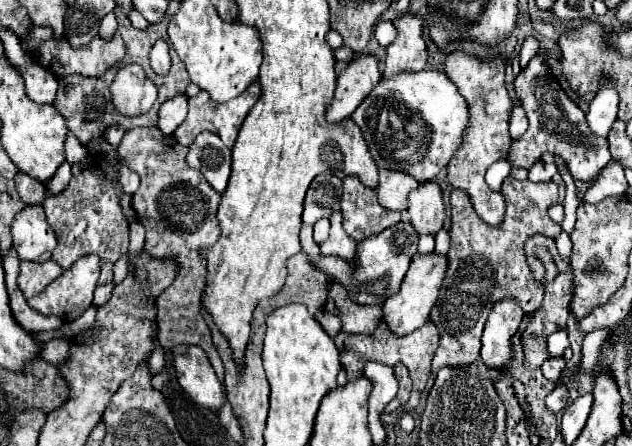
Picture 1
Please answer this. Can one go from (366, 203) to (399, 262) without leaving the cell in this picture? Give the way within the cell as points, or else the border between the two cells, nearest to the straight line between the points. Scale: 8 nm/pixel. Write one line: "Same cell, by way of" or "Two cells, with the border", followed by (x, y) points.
Two cells, with the border (357, 243), (380, 234), (383, 230), (391, 228), (391, 226), (398, 224), (404, 219)

